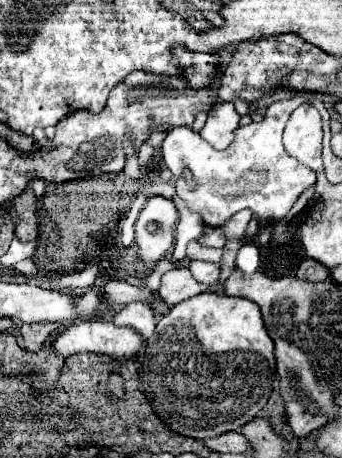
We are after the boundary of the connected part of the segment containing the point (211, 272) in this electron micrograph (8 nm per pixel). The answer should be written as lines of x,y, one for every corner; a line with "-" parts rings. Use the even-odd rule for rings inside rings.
191,261
189,263
189,271
193,273
193,277
207,285
209,291
215,291
215,293
223,293
223,283
219,279
221,271
219,271
219,265
217,263
207,263
207,261

